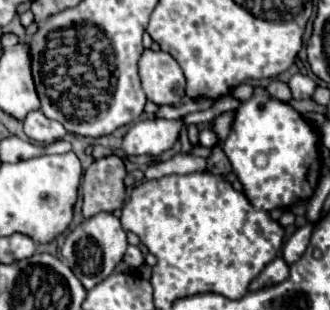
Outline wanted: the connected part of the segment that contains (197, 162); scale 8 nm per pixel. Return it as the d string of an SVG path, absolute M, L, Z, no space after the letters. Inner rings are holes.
M176 153L170 159L152 163L146 171L146 179L160 179L164 175L172 175L172 173L194 173L194 171L204 171L206 169L206 159L204 157L194 157L188 153Z

